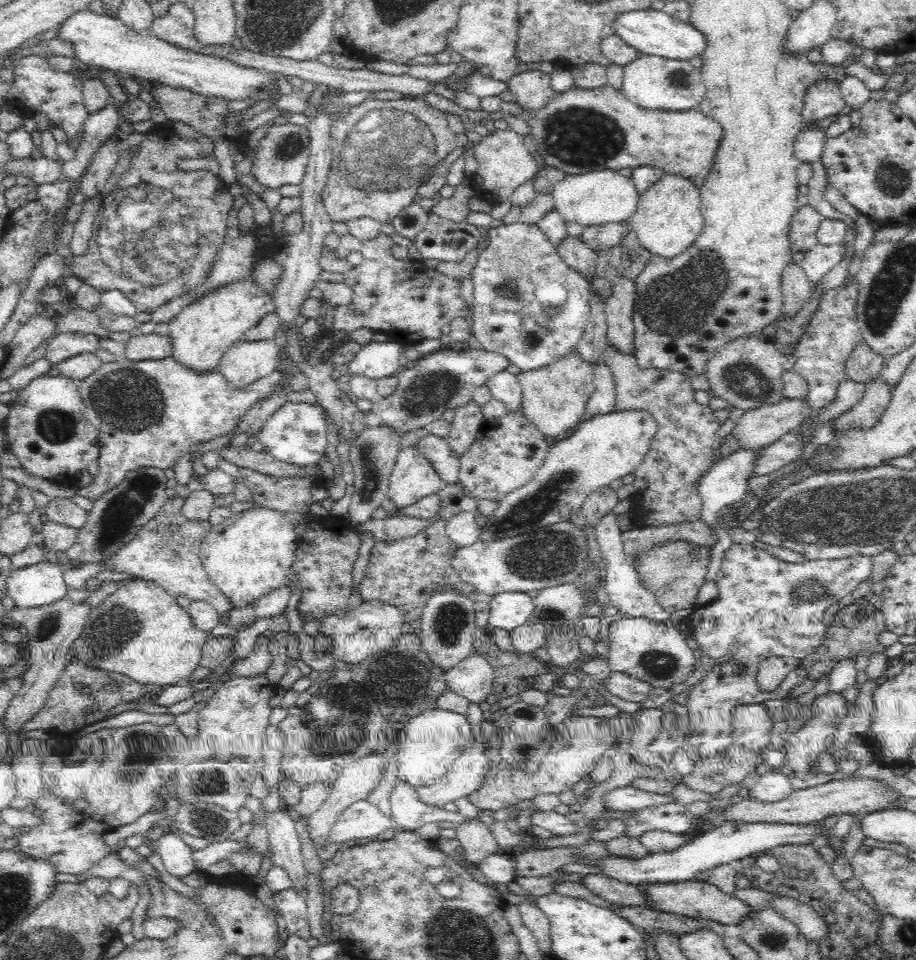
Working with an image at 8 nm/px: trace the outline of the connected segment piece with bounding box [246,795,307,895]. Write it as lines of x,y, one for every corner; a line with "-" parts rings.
252,795
246,798
246,808
253,812
255,817
263,820
274,865
284,868
292,879
292,887
306,895
304,888
307,886
307,875
301,842
295,827
296,815
283,804
276,810
266,811
262,799

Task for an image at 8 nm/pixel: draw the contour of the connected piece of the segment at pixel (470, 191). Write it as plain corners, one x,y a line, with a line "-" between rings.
466,176
463,182
455,188
454,195
451,198
443,199
441,202
434,204
430,208
429,215
434,214
456,223
465,221
467,214
470,212
468,200
475,195
476,192
472,187
470,177

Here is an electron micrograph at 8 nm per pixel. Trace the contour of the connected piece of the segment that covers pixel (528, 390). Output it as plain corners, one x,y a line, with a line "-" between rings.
574,348
553,363
517,374
522,387
521,412
540,430
540,433
546,435
546,438
556,438
584,421
587,400
595,389
596,363
598,362
584,361
582,355
578,355

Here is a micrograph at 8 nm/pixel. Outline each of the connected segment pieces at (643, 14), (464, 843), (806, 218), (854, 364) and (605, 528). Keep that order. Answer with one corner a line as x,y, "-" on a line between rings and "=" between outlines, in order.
651,8
620,13
609,25
613,34
618,36
624,44
642,54
688,61
702,52
706,46
704,35
691,24
674,19
664,11
=
478,811
478,817
468,817
454,828
460,845
465,850
465,859
470,864
479,864
484,857
502,851
490,826
485,820
482,821
481,811
=
809,205
799,210
788,233
789,249
792,253
810,252
818,244
815,234
822,220
818,212
=
860,342
850,358
846,360
845,373
854,382
866,385
866,382
879,379
884,364
884,358
873,352
863,342
=
606,514
595,528
595,535
600,544
601,560
605,564
604,588
609,600
609,606
618,608
622,618
643,617
656,622
668,622
668,613
658,604
655,596
640,583
633,559
630,559
624,551
624,541
621,530
618,527
617,515

